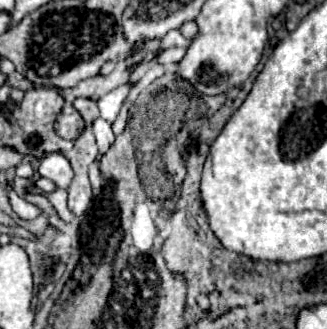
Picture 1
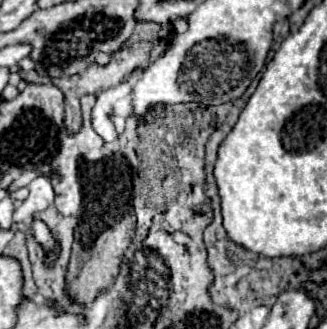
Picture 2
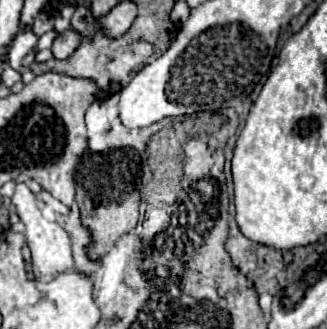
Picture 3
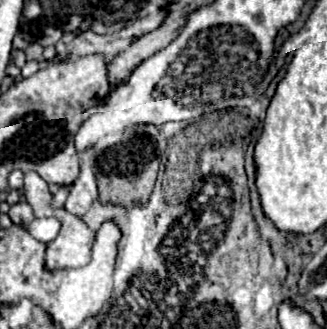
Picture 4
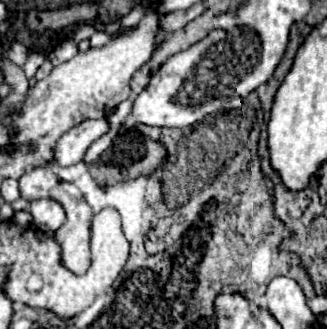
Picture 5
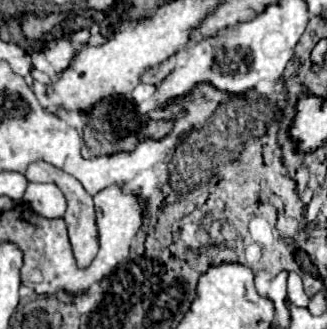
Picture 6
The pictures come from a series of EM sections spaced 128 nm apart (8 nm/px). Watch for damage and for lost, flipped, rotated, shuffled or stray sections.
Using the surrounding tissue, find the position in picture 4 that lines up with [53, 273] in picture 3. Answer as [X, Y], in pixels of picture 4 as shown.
[61, 271]

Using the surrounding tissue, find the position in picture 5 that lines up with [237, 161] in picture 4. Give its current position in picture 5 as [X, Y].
[230, 169]

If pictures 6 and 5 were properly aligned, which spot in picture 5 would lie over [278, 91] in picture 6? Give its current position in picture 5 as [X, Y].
[277, 85]

